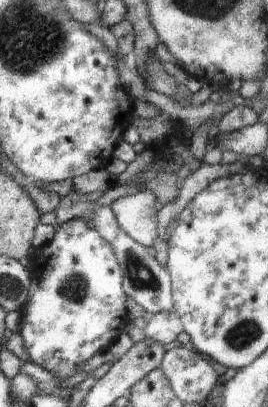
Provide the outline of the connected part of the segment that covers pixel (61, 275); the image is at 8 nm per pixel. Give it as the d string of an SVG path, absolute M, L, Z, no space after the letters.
M74 218L56 226L54 237L51 242L46 245L46 249L42 251L42 257L44 257L44 261L48 261L48 265L44 271L42 271L42 275L38 277L36 285L32 285L32 288L29 289L28 299L20 311L22 313L23 323L19 333L24 340L24 345L28 353L31 355L32 362L48 370L54 375L56 380L63 381L80 371L80 363L82 363L84 359L92 357L92 355L94 355L96 351L100 351L102 347L106 347L110 339L114 339L114 337L118 339L120 333L122 333L122 329L129 321L126 315L126 305L124 305L124 303L126 303L126 294L123 290L124 276L122 275L122 271L120 271L120 264L116 259L116 254L110 243L100 235L100 232L95 227L88 227L86 219L83 220L82 218Z

